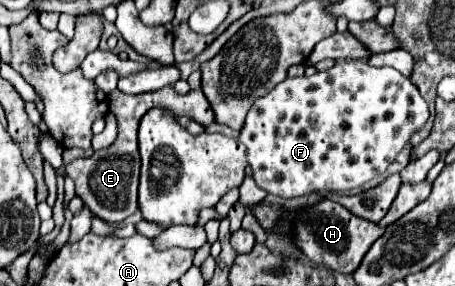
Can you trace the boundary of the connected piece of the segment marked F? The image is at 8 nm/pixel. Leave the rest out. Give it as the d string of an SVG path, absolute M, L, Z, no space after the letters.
M337 61L331 69L321 73L287 77L265 97L257 99L247 115L239 141L247 147L255 183L271 195L293 199L313 191L345 193L365 183L371 189L387 179L401 149L427 119L427 103L409 77L403 77L391 67L371 67L367 61Z

